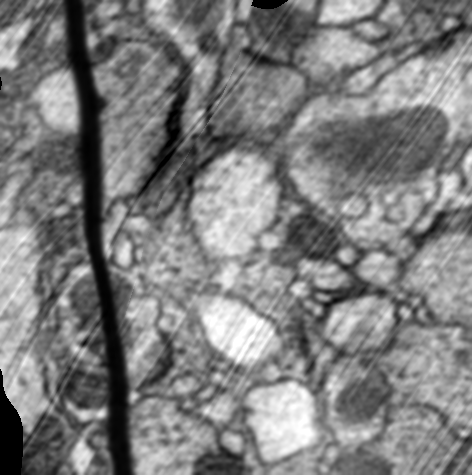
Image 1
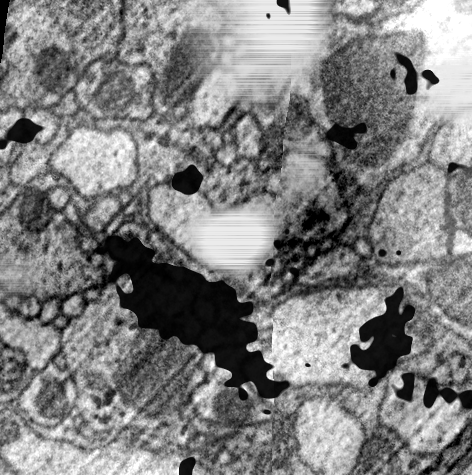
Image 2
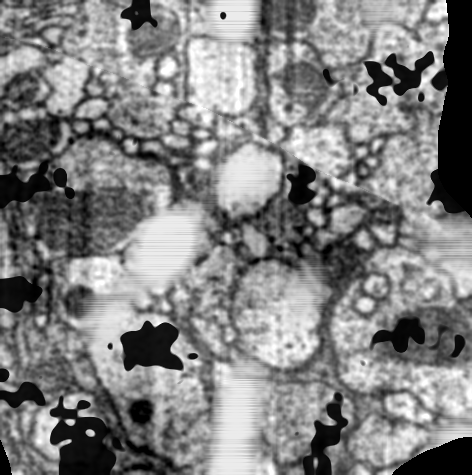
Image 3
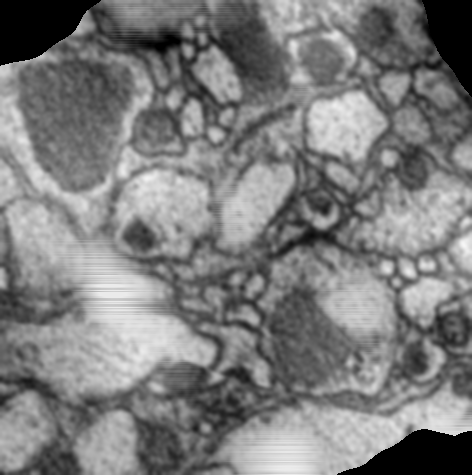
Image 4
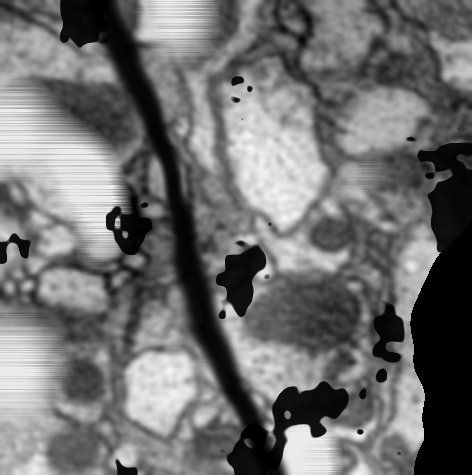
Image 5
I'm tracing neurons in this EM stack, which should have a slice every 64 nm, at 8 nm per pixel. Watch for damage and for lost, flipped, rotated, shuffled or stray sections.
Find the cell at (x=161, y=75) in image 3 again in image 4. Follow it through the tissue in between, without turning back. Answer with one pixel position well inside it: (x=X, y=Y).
(x=389, y=158)

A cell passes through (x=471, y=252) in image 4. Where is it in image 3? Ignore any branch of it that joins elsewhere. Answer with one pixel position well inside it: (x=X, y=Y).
(x=51, y=33)

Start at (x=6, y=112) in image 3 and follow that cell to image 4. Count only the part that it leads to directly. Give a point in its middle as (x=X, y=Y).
(x=423, y=361)

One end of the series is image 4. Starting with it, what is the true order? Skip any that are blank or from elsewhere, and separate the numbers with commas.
4, 2, 5, 1, 3

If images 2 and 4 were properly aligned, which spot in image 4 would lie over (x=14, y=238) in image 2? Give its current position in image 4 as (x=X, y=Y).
(x=434, y=194)

